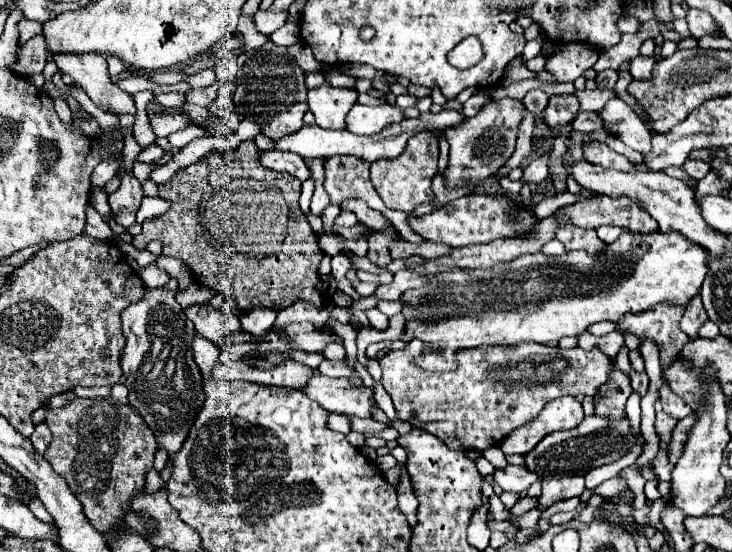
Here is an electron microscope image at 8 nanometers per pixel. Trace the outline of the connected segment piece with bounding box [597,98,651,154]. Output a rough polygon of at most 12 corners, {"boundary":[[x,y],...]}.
{"boundary":[[619,98],[597,112],[603,128],[647,154],[651,132]]}

